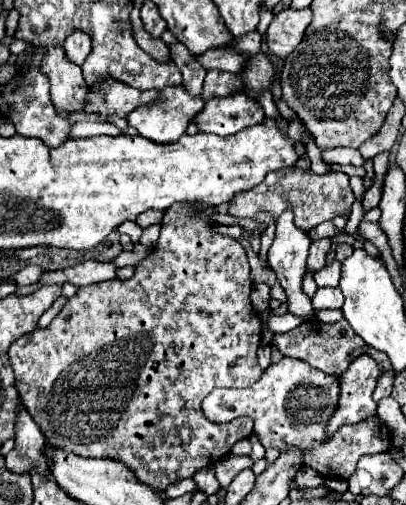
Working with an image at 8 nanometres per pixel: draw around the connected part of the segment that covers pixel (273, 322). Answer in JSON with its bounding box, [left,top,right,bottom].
[268,311,316,333]

